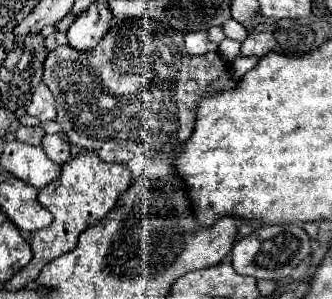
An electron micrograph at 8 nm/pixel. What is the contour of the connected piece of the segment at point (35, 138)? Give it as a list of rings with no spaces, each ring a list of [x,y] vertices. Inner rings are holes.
[[[20,125],[16,131],[16,139],[28,145],[40,145],[44,139],[44,129],[42,127],[24,127]]]

